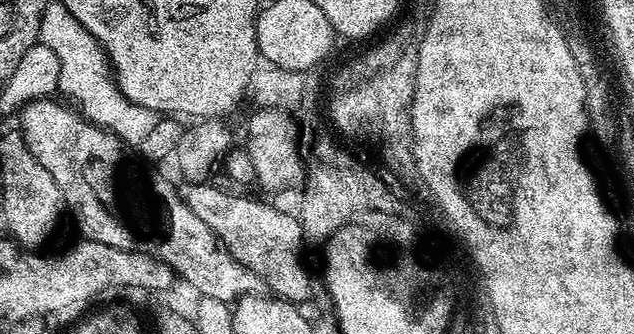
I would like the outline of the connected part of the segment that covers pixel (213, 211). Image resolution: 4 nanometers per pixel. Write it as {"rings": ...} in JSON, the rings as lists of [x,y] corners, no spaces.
{"rings":[[[191,181],[186,186],[181,194],[189,209],[193,209],[209,229],[213,229],[227,252],[241,261],[245,269],[257,273],[260,284],[268,292],[288,303],[303,305],[311,295],[311,275],[303,264],[305,238],[303,226],[296,217],[282,212],[274,202],[262,203],[242,193],[230,195],[222,192],[211,181]]]}

